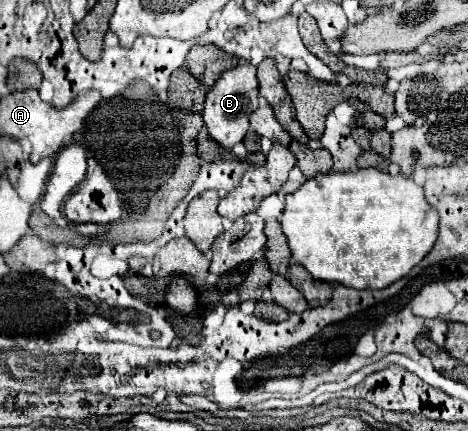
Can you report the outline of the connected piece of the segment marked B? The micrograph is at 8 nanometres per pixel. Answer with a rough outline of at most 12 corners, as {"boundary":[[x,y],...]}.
{"boundary":[[256,66],[224,72],[204,124],[224,148],[242,142],[258,108]]}

